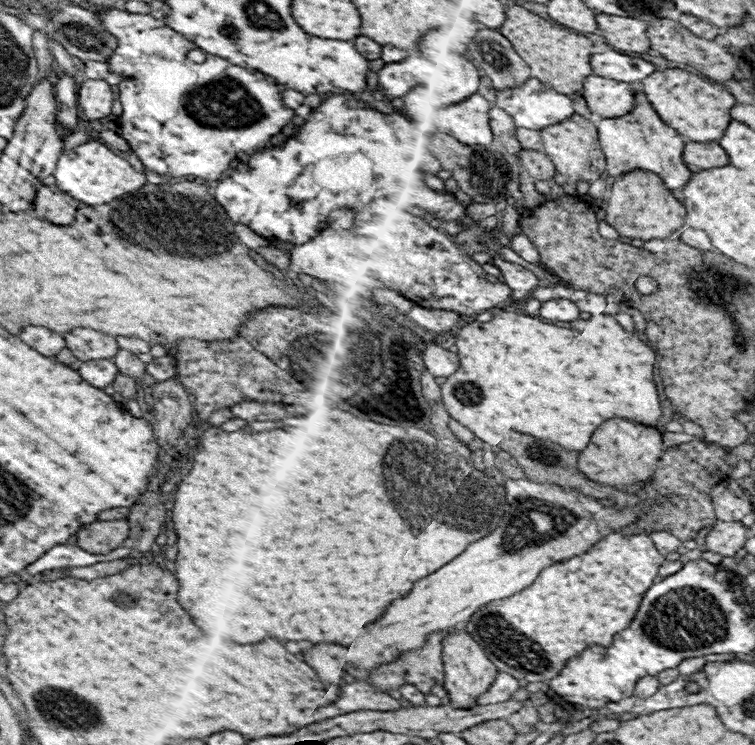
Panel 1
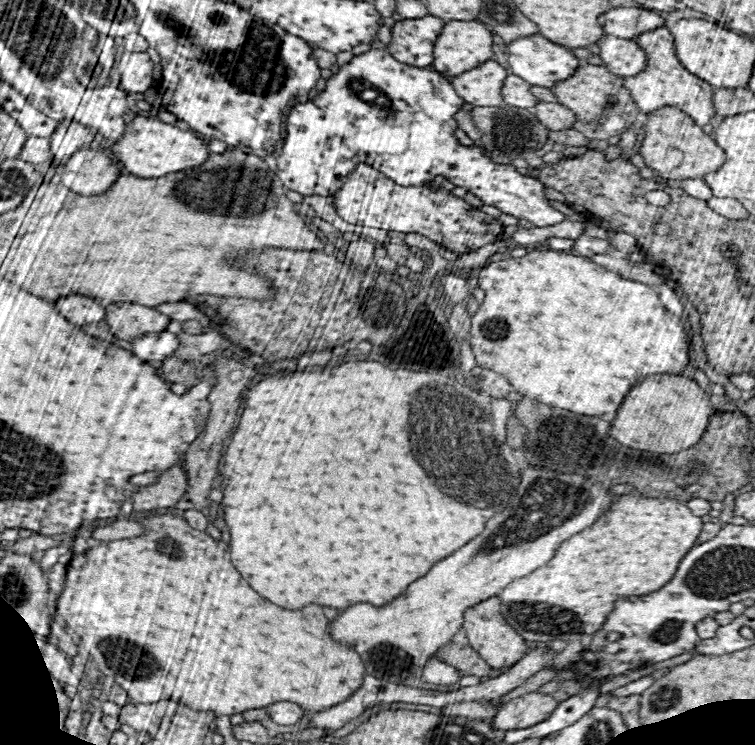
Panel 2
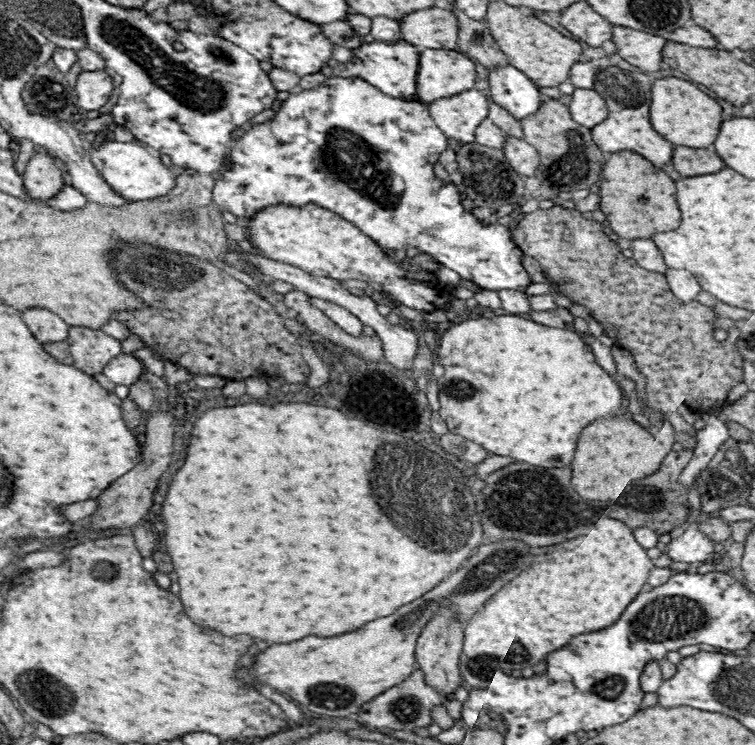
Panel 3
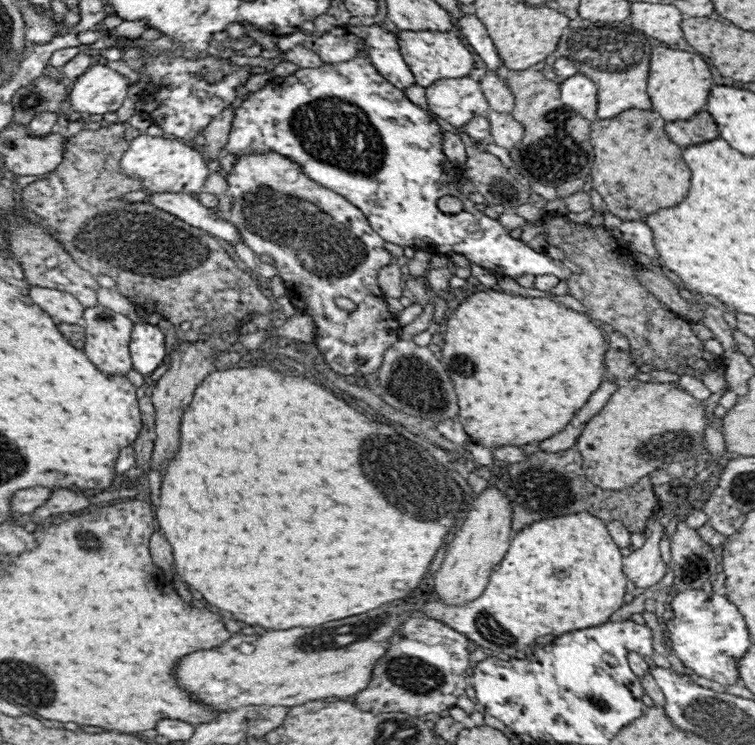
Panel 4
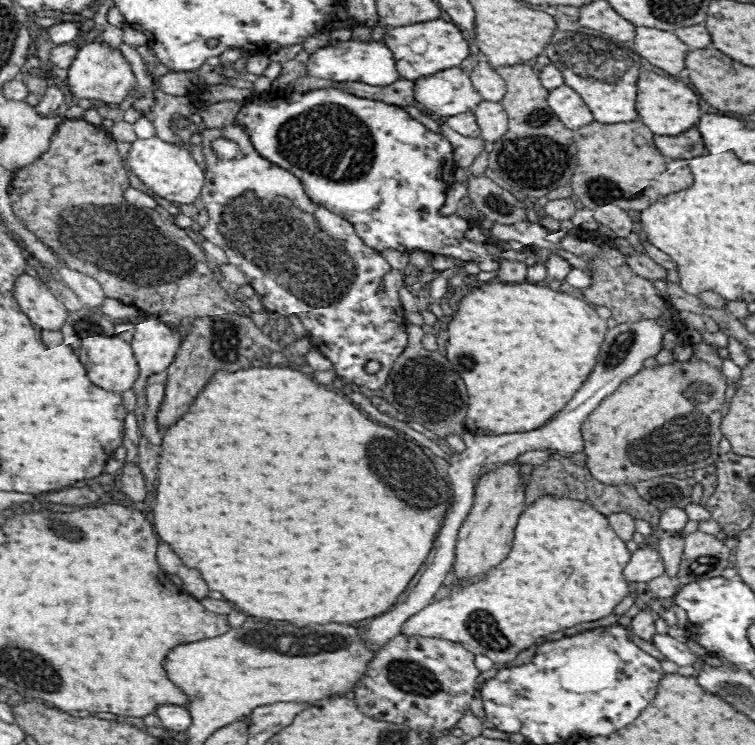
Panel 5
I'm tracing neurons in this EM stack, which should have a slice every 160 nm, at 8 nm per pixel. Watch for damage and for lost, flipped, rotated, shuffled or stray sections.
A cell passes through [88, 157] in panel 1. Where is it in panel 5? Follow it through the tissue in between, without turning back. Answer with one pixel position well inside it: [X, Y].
[170, 172]

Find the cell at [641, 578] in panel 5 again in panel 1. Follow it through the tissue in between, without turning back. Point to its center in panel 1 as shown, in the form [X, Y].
[725, 539]

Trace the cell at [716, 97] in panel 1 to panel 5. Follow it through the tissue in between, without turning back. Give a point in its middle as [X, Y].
[668, 108]

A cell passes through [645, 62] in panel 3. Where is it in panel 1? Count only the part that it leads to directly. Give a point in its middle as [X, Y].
[624, 35]

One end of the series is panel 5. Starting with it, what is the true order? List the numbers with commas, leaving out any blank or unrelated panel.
5, 4, 3, 2, 1

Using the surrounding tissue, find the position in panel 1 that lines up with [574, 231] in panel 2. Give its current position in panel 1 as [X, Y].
[537, 289]

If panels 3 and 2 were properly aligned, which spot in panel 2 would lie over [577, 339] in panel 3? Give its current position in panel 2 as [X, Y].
[624, 273]

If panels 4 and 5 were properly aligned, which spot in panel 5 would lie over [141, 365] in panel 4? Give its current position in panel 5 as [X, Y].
[143, 371]

